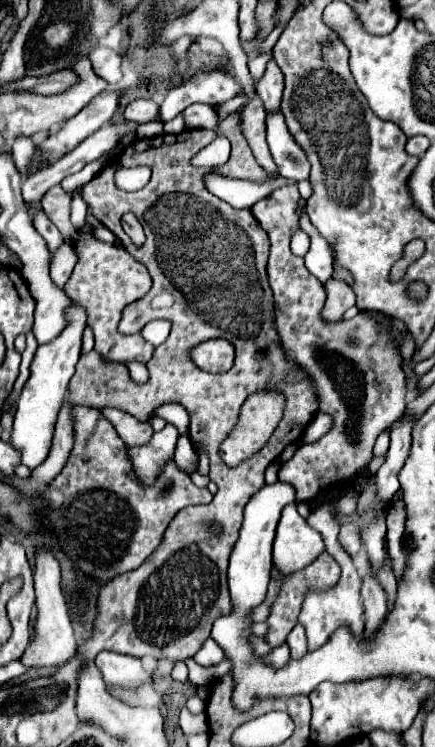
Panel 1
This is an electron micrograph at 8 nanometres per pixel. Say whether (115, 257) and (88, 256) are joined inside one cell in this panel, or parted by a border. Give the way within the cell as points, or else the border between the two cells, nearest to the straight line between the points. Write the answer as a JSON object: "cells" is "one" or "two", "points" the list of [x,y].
{"cells":"one","points":[[95,249]]}

